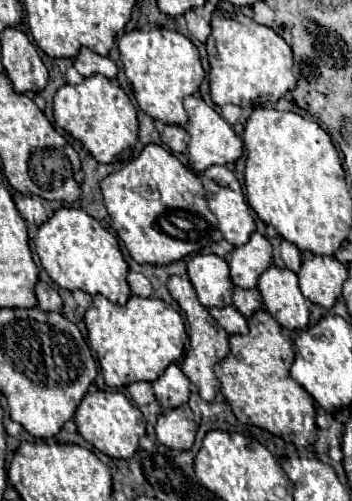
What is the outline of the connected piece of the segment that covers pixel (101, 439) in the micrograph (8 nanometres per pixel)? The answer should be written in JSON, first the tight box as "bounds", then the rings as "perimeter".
{"bounds":[74,391,146,459],"perimeter":[[[96,391],[88,393],[74,415],[78,433],[94,445],[98,451],[114,459],[130,459],[138,449],[138,439],[146,433],[146,419],[140,409],[126,399],[120,391]]]}

